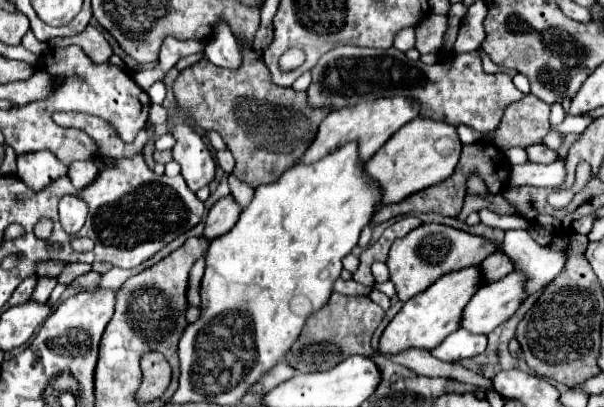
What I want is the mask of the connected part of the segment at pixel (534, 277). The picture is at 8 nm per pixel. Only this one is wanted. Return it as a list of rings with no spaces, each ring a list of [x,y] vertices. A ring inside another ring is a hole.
[[[525,229],[505,231],[503,253],[513,261],[517,273],[523,271],[529,277],[529,281],[525,281],[527,297],[539,293],[541,287],[551,283],[553,277],[557,277],[557,273],[563,269],[565,255],[561,249],[565,245],[565,237],[555,237],[553,247],[541,247]]]

